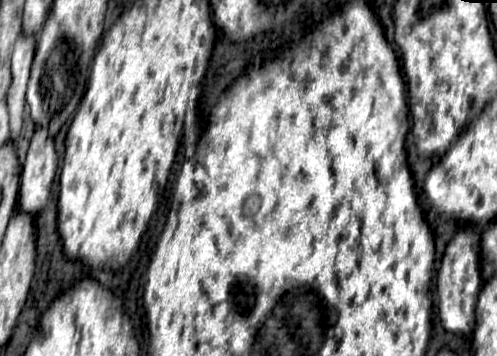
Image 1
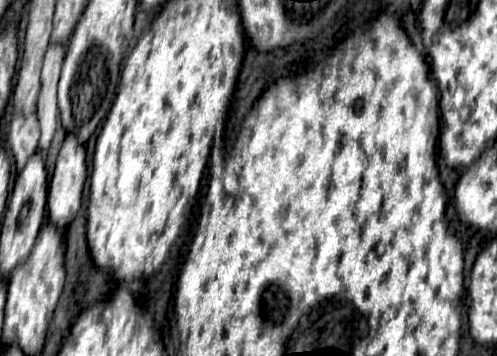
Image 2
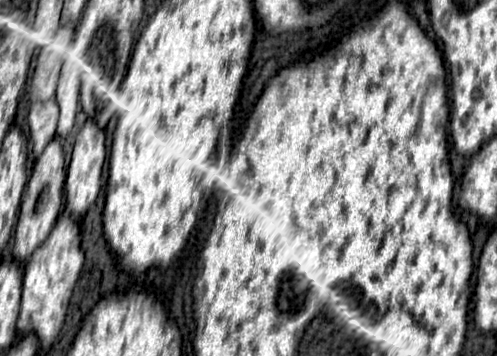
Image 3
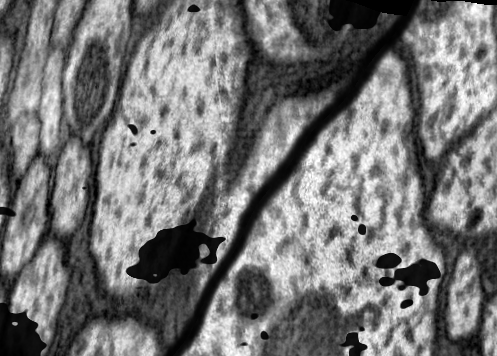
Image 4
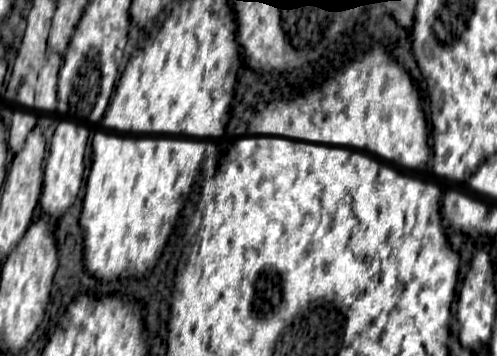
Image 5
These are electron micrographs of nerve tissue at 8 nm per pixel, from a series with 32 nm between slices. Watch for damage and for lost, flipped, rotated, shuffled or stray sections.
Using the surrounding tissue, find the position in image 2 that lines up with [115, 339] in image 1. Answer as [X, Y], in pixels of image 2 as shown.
[143, 345]

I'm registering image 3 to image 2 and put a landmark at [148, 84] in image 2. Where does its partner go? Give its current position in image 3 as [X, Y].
[157, 62]

